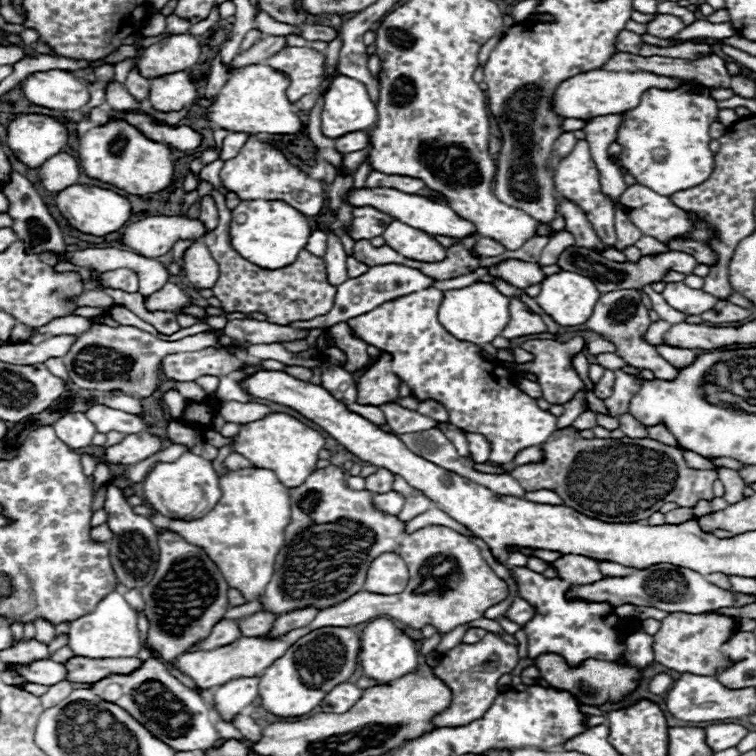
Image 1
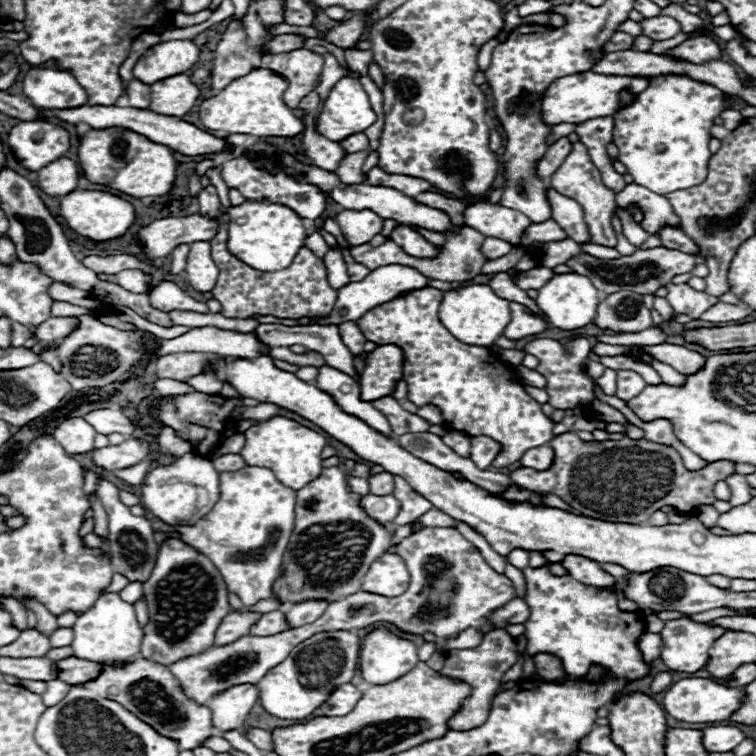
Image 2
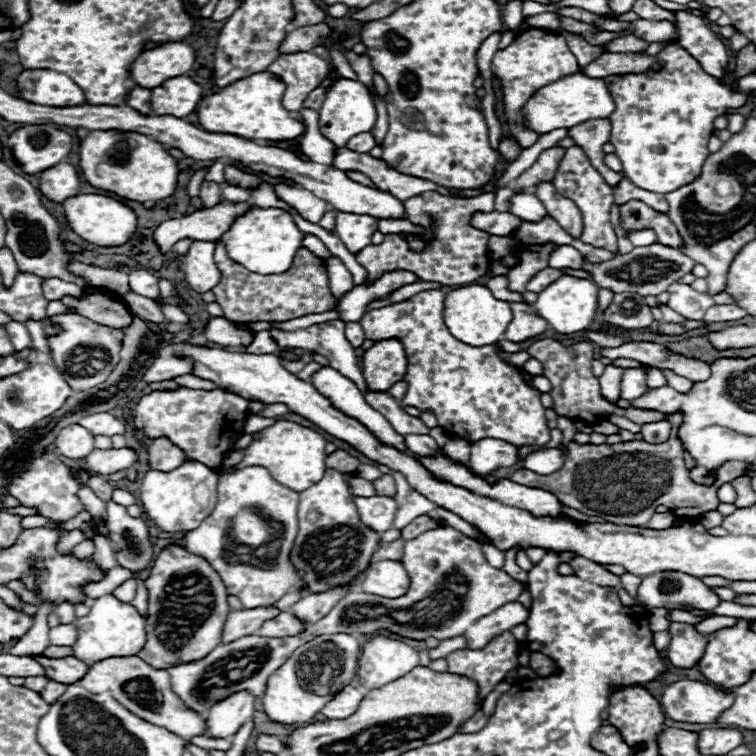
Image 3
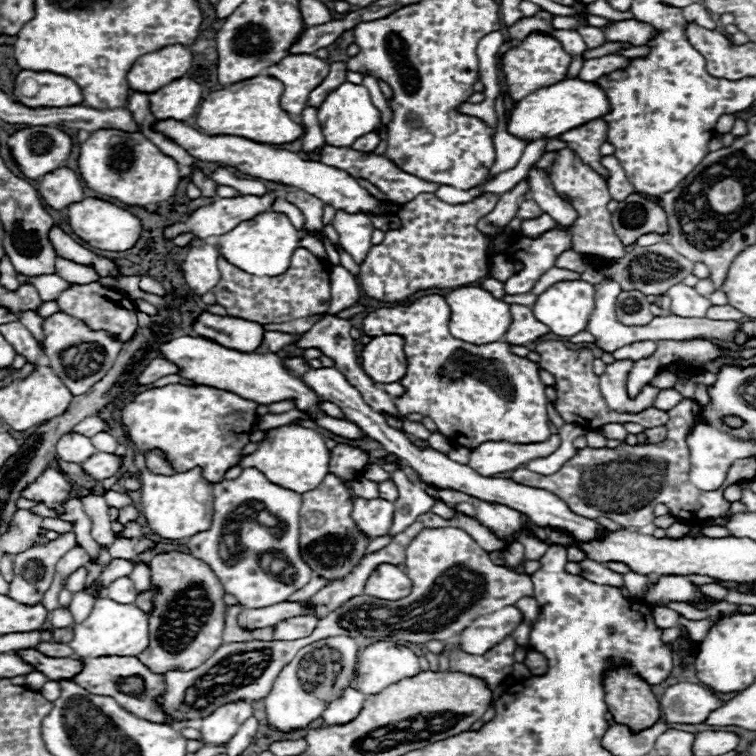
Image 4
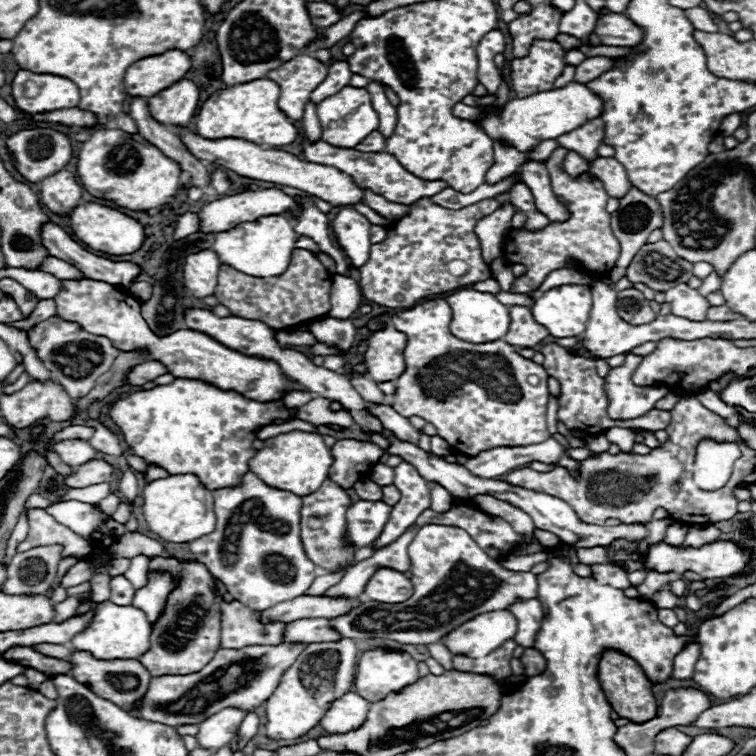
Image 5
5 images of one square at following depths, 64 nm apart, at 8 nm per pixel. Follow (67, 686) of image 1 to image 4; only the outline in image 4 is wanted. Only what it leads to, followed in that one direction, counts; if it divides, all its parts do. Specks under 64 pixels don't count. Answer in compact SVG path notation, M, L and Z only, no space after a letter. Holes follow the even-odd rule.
M48 680L44 686L42 686L42 690L40 690L40 694L46 698L46 700L50 700L50 702L54 702L58 696L60 696L60 686L54 682L54 680Z

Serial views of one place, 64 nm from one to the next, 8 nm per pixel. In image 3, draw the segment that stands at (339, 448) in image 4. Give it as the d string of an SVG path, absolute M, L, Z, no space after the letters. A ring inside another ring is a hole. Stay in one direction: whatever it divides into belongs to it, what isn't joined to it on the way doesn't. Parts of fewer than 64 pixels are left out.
M336 450L326 460L327 468L334 468L342 474L356 474L356 468L360 466L360 460L352 456L348 450Z

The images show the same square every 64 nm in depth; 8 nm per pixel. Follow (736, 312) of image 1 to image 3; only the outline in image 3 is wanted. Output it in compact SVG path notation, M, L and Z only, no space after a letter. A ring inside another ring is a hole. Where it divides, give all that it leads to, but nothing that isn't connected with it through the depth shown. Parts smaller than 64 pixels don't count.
M720 304L720 306L712 306L704 320L706 322L732 322L732 320L740 320L744 318L746 312L742 308L738 308L736 304Z

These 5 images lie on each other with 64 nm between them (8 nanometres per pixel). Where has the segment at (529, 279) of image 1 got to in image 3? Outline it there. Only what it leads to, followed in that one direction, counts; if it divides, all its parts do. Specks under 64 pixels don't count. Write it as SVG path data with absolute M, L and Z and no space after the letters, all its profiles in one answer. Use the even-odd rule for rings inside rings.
M544 268L542 272L538 272L530 282L528 282L528 290L530 292L536 292L536 294L540 294L544 288L548 288L554 280L558 280L560 276L564 276L566 272L562 272L562 270L556 270L556 268Z

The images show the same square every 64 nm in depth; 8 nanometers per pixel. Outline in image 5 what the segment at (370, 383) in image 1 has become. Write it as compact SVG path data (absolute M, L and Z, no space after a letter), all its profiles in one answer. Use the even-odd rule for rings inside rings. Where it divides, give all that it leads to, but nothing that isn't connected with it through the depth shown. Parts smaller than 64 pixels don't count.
M378 330L368 340L368 350L364 354L364 362L368 366L368 374L376 382L394 380L404 370L404 346L406 336L400 330Z

